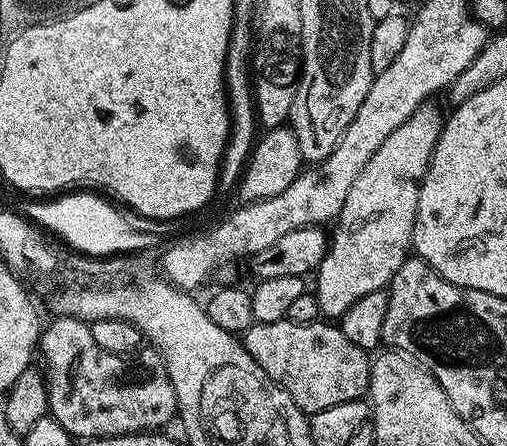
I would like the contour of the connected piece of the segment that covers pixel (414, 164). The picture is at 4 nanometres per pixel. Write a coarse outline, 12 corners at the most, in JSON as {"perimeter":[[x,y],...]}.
{"perimeter":[[419,106],[365,164],[313,275],[324,319],[390,286],[445,121]]}

